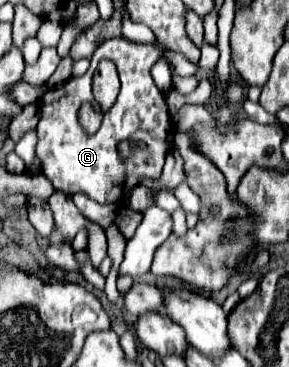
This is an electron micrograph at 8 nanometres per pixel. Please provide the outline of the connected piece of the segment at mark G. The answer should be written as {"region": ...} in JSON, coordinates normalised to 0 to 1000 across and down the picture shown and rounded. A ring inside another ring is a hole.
{"region":[[[433,101],[377,106],[315,155],[315,183],[280,210],[246,210],[218,237],[170,243],[142,270],[142,319],[128,341],[128,401],[121,422],[142,439],[142,471],[176,493],[190,520],[249,534],[266,523],[301,526],[336,553],[426,553],[439,526],[474,504],[488,482],[550,488],[564,439],[571,439],[571,379],[592,357],[592,324],[578,313],[578,286],[564,253],[536,237],[522,210],[522,183],[564,161],[564,139],[522,117],[467,117]],[[349,161],[398,172],[419,248],[391,292],[363,308],[356,335],[336,362],[308,368],[266,319],[266,302],[287,281],[343,286],[315,259],[315,210]],[[453,379],[460,390],[502,390],[509,406],[467,411],[467,428],[419,433],[412,390]],[[419,510],[412,526],[398,515]]]}

